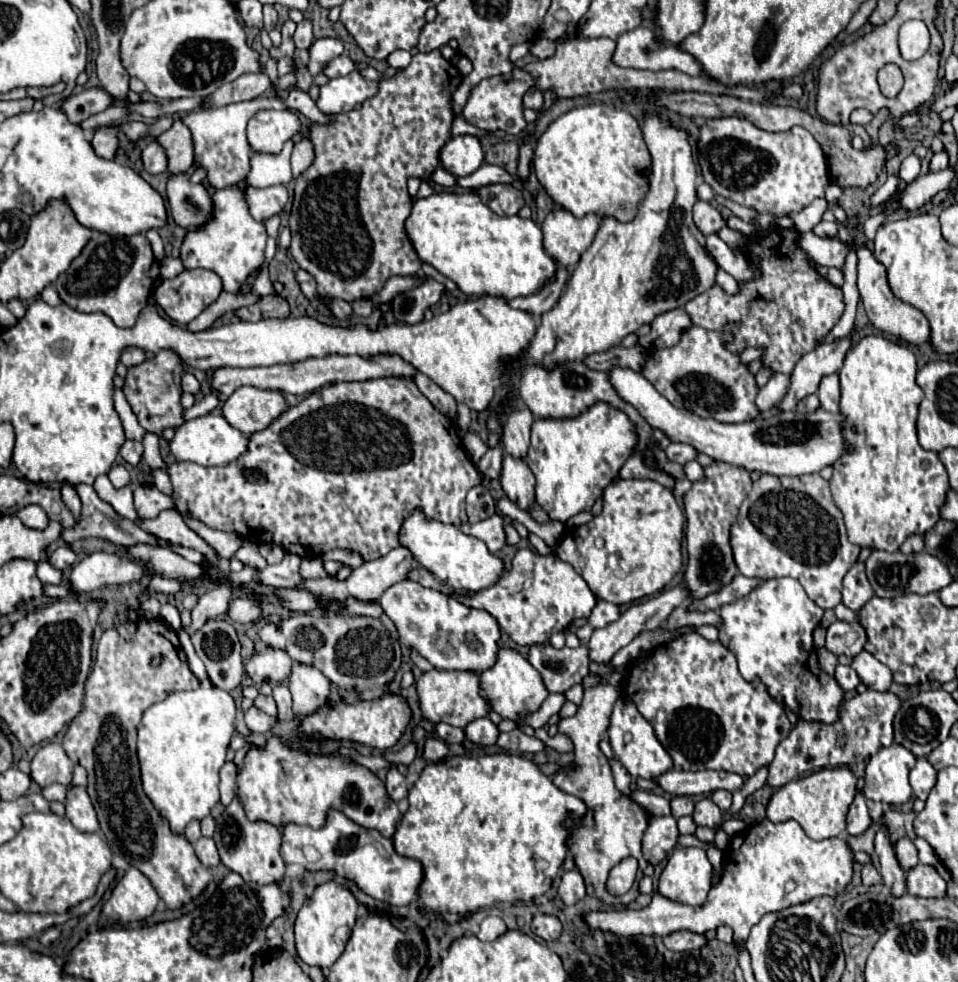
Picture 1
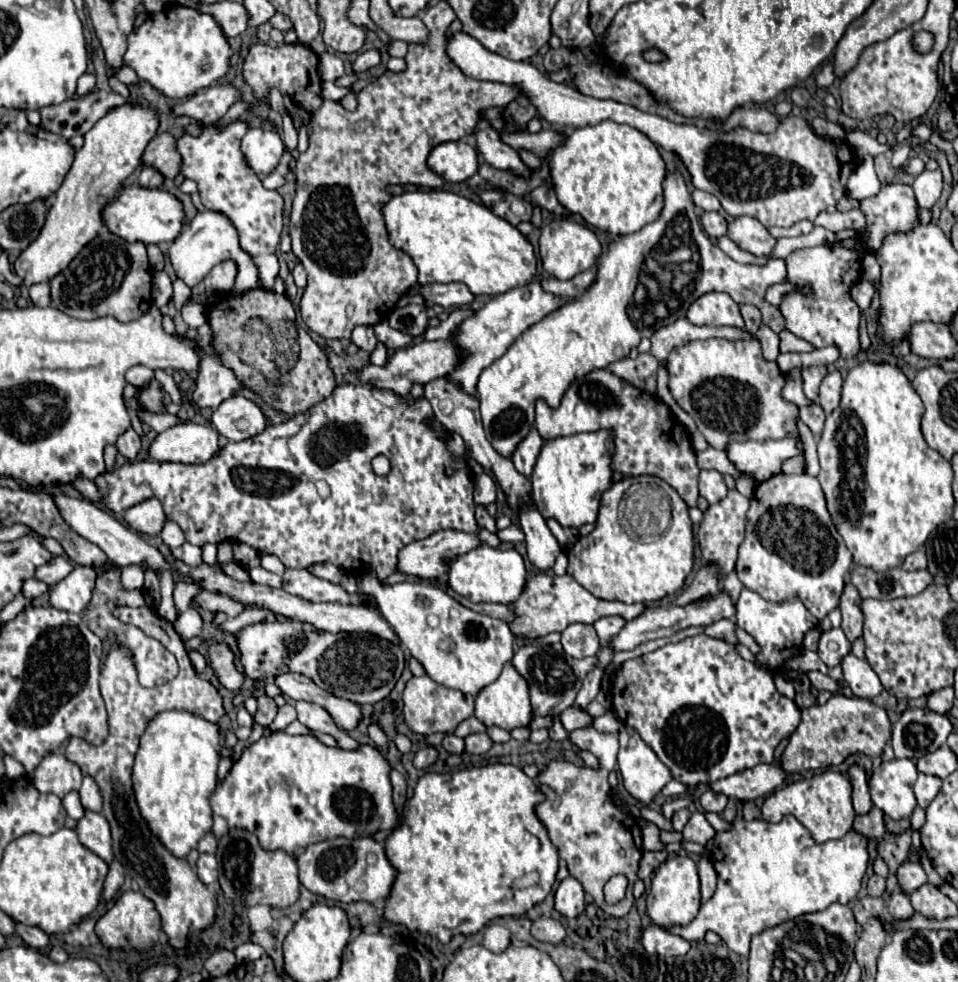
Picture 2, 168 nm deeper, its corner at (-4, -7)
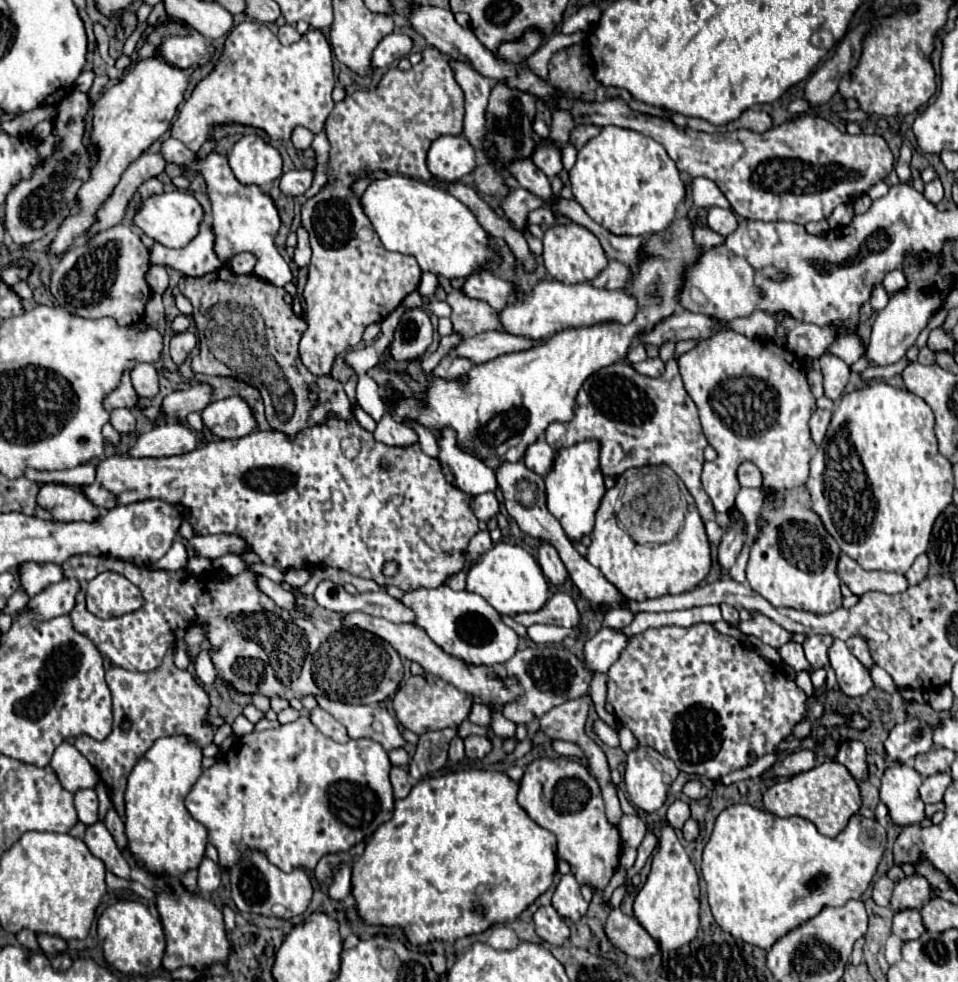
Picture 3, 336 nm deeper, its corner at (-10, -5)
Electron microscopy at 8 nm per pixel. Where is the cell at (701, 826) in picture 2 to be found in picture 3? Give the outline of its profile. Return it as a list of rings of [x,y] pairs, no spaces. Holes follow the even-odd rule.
[[[689,818],[687,822],[685,822],[685,826],[683,826],[683,836],[685,836],[685,840],[695,840],[697,836],[699,836],[699,832],[701,832],[701,826],[699,826],[699,822],[697,820],[693,820],[693,818]]]

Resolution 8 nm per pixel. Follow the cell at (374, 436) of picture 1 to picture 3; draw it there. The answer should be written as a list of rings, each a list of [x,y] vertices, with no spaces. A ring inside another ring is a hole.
[[[327,414],[327,422],[309,426],[301,432],[295,434],[295,438],[289,438],[287,434],[281,434],[277,430],[253,430],[249,436],[243,436],[239,440],[217,440],[209,442],[193,452],[181,454],[181,456],[169,456],[169,458],[133,458],[133,456],[111,456],[105,458],[97,464],[97,478],[91,486],[83,488],[83,494],[101,510],[111,510],[113,506],[127,506],[133,502],[141,502],[147,498],[161,498],[171,504],[181,504],[185,506],[187,514],[185,520],[193,526],[193,532],[197,536],[203,534],[237,534],[241,536],[249,548],[259,554],[261,562],[267,566],[275,566],[279,570],[289,570],[289,568],[323,568],[323,566],[333,566],[351,572],[353,576],[369,578],[375,580],[377,584],[393,584],[399,586],[401,590],[415,590],[415,588],[437,588],[445,582],[447,576],[463,570],[465,560],[461,552],[467,548],[469,540],[479,532],[479,520],[471,510],[471,500],[473,496],[465,494],[463,490],[457,490],[449,482],[445,482],[445,476],[441,472],[441,464],[437,458],[427,456],[421,450],[421,444],[415,442],[411,446],[397,446],[389,448],[373,438],[371,432],[359,426],[355,416],[349,418],[349,422],[337,418],[335,414]],[[387,562],[397,562],[399,570],[395,576],[385,576],[383,566]]]

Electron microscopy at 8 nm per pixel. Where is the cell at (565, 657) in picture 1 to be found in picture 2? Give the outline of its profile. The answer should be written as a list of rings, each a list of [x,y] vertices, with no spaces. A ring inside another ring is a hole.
[[[525,644],[521,646],[513,660],[513,668],[527,680],[529,694],[531,694],[531,708],[533,716],[547,716],[547,714],[561,714],[575,702],[575,696],[591,668],[597,666],[597,656],[589,658],[571,658],[565,652],[555,652],[549,644]]]

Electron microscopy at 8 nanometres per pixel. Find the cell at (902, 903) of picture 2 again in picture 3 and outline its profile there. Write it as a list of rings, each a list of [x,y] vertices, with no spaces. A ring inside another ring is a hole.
[[[907,908],[907,910],[899,910],[893,916],[893,934],[899,936],[901,940],[915,940],[925,932],[923,920],[919,910]]]

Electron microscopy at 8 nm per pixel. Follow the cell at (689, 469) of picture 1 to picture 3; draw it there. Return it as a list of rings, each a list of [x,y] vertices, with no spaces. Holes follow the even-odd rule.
[[[719,332],[713,338],[701,340],[697,348],[685,352],[679,358],[679,370],[687,394],[693,398],[695,406],[699,408],[703,434],[719,454],[717,460],[705,462],[701,476],[703,488],[709,494],[717,512],[733,510],[735,496],[739,492],[735,470],[743,460],[751,460],[761,470],[767,492],[785,490],[807,482],[809,460],[817,452],[817,446],[811,440],[807,424],[817,406],[803,372],[803,364],[795,358],[793,352],[789,352],[787,348],[777,348],[769,340],[759,340],[759,338],[749,340],[735,332]]]

